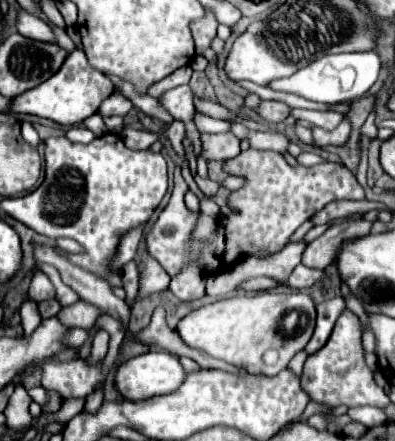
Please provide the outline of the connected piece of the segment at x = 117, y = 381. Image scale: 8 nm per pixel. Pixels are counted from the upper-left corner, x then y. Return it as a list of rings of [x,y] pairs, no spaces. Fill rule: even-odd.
[[[146,352],[140,354],[136,358],[128,358],[126,362],[122,362],[116,368],[116,376],[114,376],[114,390],[126,398],[126,400],[146,400],[152,396],[160,396],[160,394],[170,394],[174,392],[182,382],[184,382],[186,372],[182,370],[178,356],[168,354],[168,352]]]

